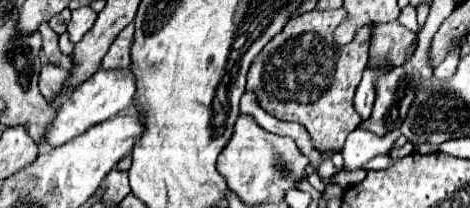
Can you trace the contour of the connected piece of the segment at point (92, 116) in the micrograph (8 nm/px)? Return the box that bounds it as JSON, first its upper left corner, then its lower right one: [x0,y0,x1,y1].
[44,68,136,148]

